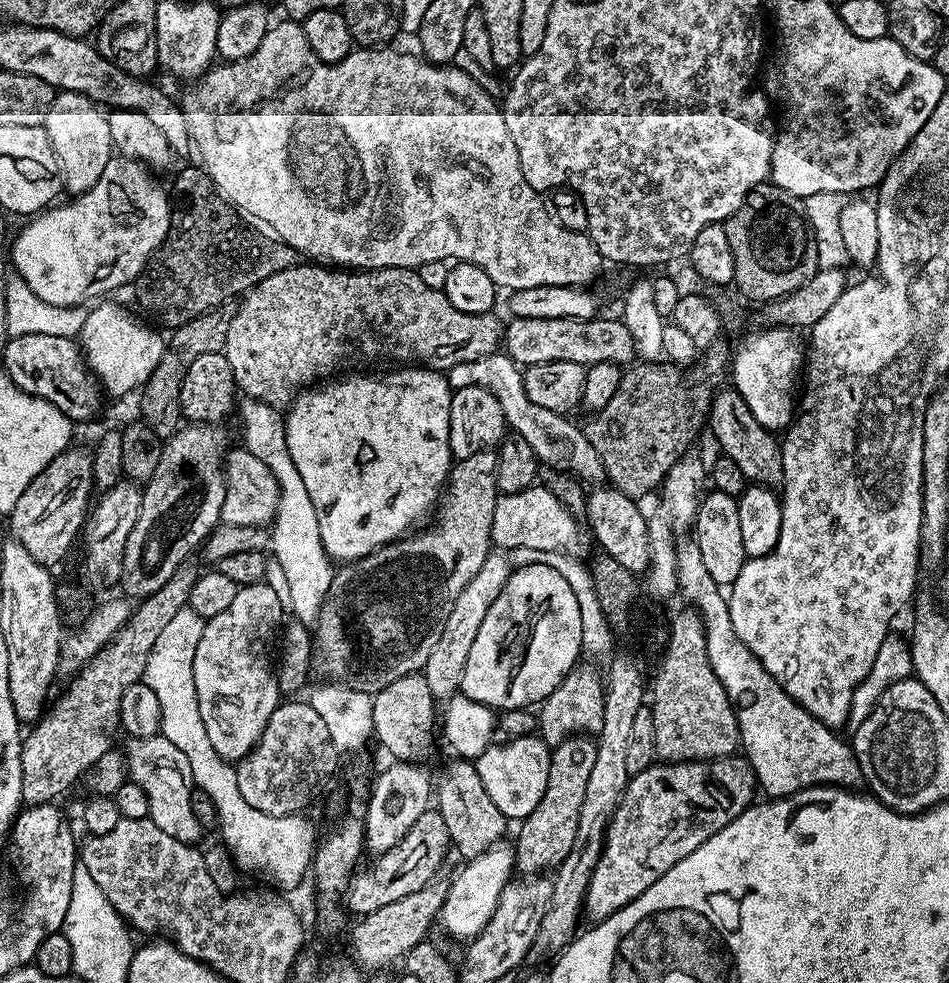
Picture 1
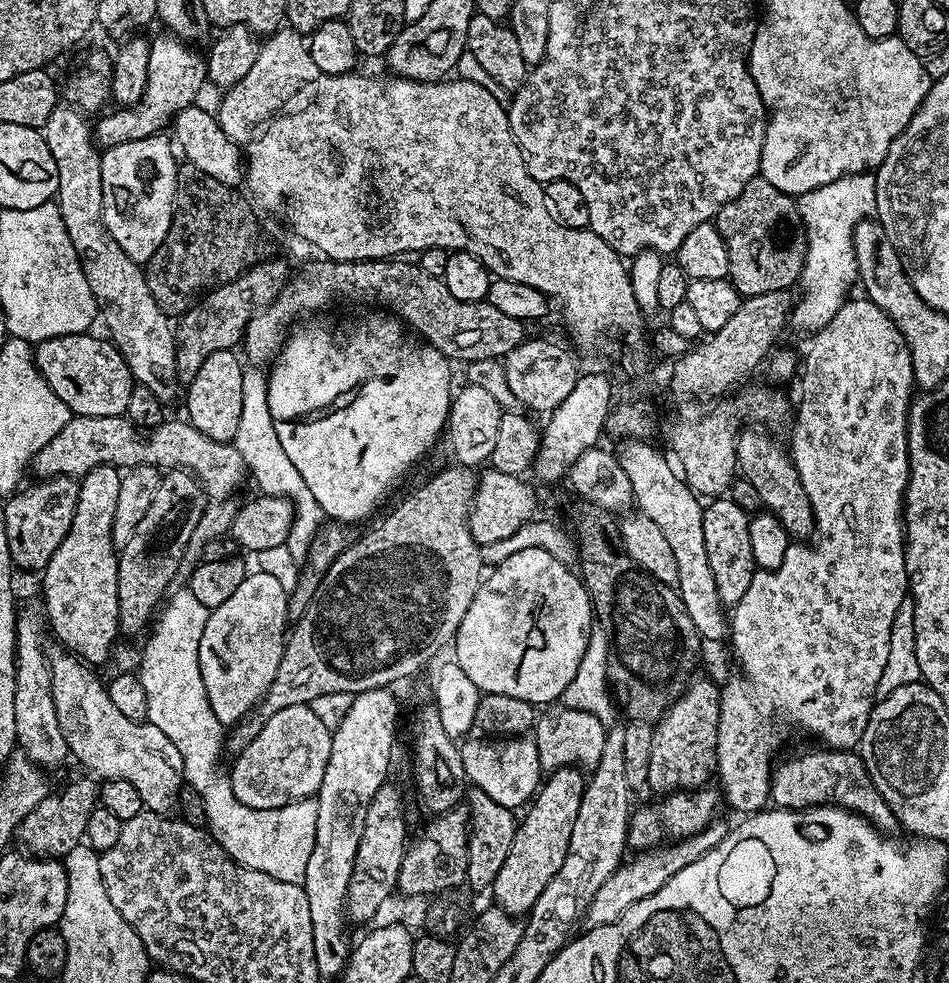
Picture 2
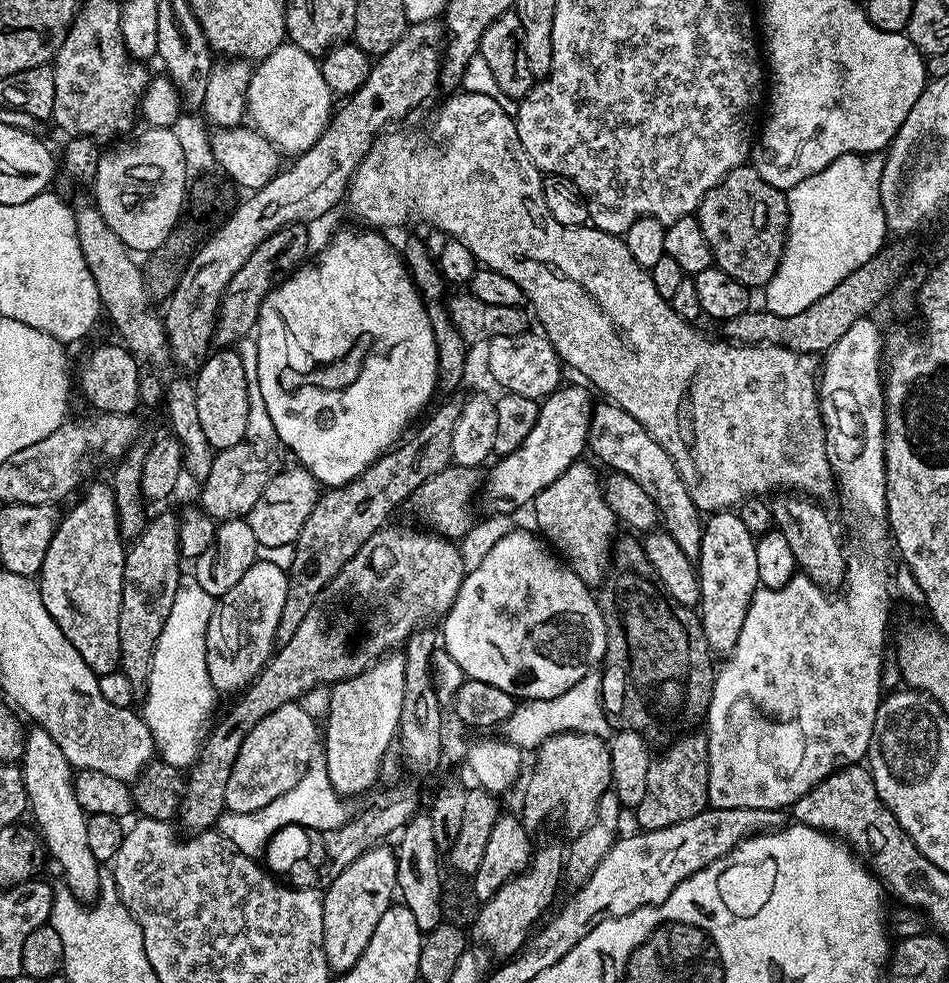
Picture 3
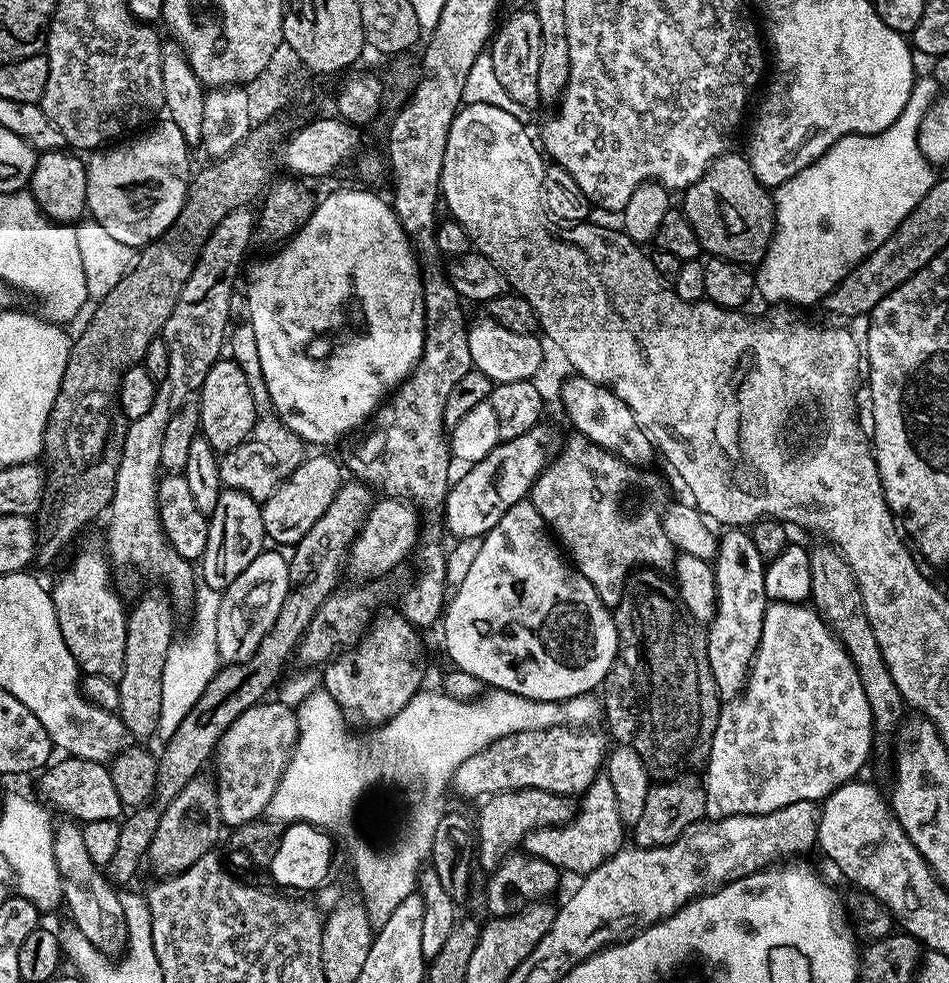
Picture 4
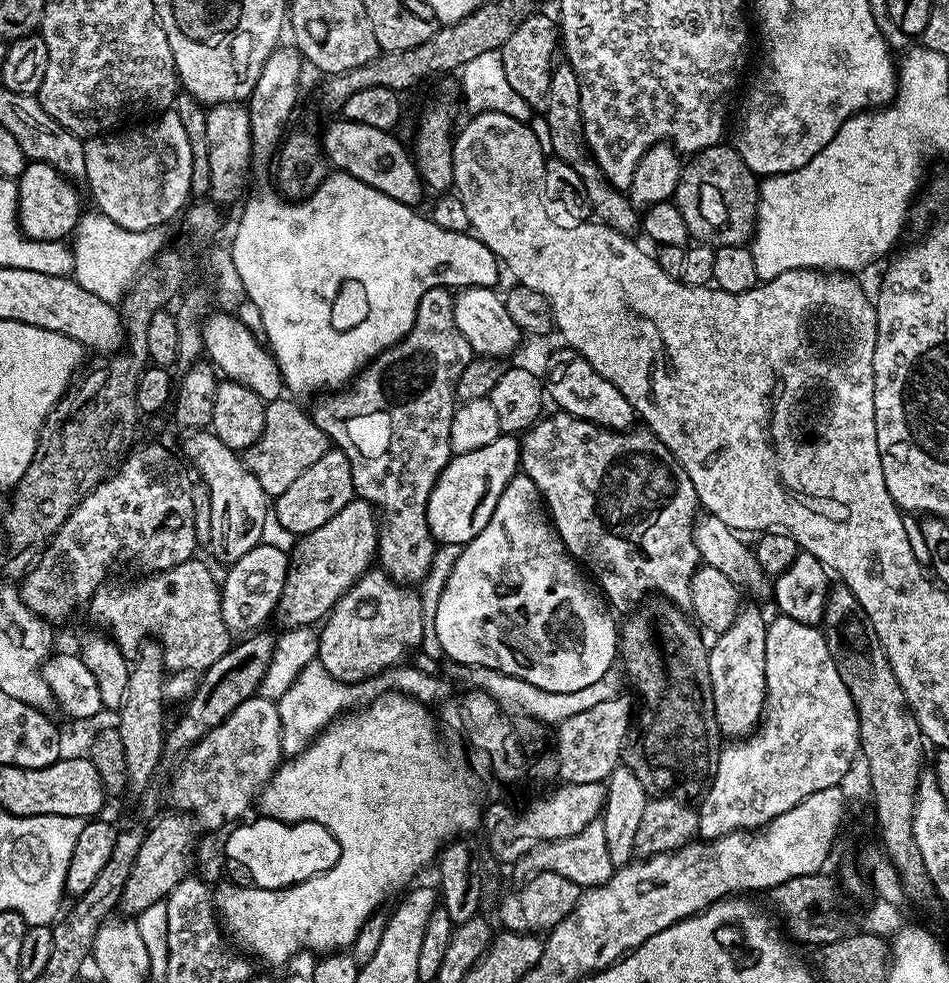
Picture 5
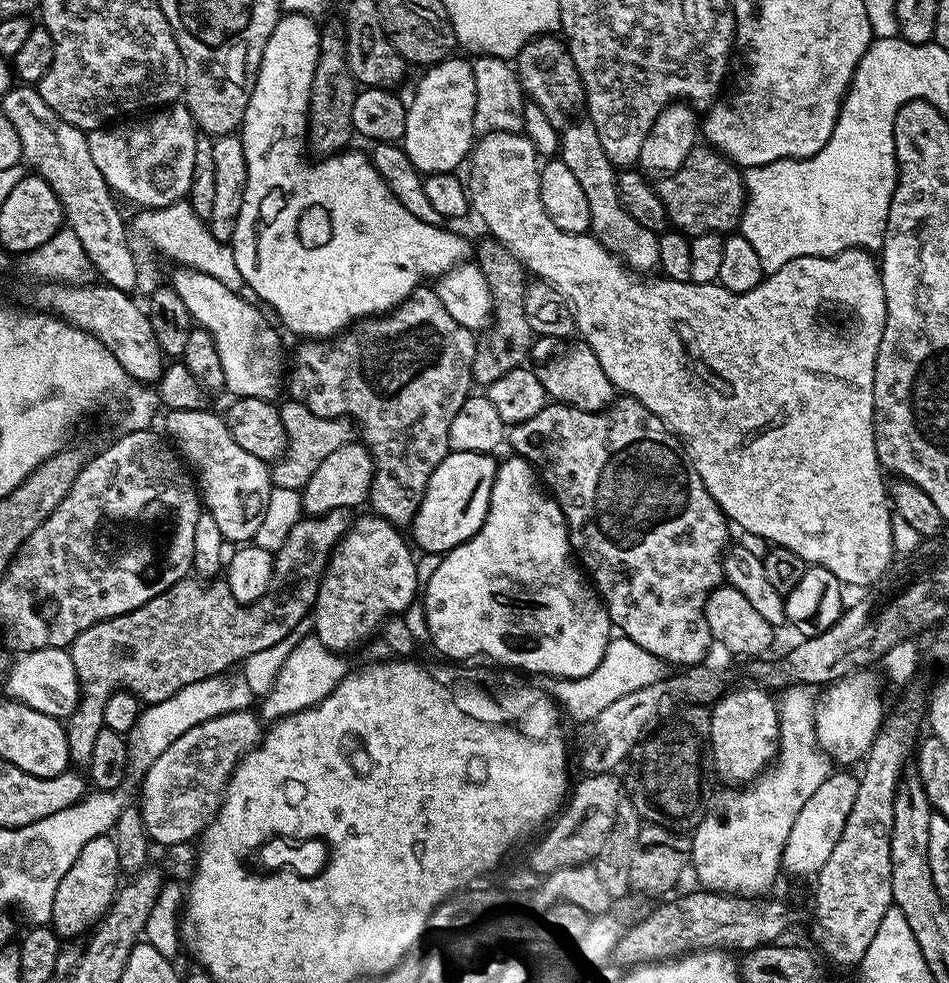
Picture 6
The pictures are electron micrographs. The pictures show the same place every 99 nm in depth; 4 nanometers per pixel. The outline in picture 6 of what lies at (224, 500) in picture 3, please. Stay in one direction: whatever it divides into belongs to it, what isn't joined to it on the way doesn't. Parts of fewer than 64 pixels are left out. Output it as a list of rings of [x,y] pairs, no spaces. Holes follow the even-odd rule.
[[[288,398],[285,401],[285,404],[279,405],[279,409],[286,443],[279,460],[271,465],[272,483],[288,490],[303,490],[306,482],[314,478],[314,470],[318,470],[318,465],[333,450],[353,443],[357,439],[358,432],[351,419],[322,418],[306,410],[306,406],[302,406],[296,400]]]

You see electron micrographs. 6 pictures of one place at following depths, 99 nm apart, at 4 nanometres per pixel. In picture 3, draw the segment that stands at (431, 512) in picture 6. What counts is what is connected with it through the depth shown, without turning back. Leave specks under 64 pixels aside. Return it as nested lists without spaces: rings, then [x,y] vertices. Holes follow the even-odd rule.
[[[572,384],[561,386],[540,404],[538,422],[534,422],[534,430],[526,434],[526,442],[518,446],[509,456],[501,456],[495,462],[482,484],[482,496],[488,499],[489,509],[497,513],[515,513],[515,508],[531,505],[532,499],[550,482],[558,478],[571,464],[585,455],[588,443],[588,423],[594,407],[593,393],[587,387],[579,388]]]

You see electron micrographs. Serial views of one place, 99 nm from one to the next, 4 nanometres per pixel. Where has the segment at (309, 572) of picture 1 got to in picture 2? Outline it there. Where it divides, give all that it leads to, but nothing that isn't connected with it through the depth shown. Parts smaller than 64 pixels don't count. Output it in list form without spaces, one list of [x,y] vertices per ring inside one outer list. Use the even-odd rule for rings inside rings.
[[[256,366],[245,367],[242,374],[242,415],[234,443],[238,454],[242,454],[242,462],[251,479],[252,476],[256,479],[259,491],[265,496],[282,496],[291,502],[296,516],[290,526],[287,546],[296,561],[307,561],[310,542],[314,542],[326,517],[318,502],[314,502],[314,494],[310,494],[306,482],[302,482],[302,474],[298,474],[295,460],[288,457],[286,450],[282,450],[282,442],[278,442],[278,430],[274,430],[274,418],[270,418],[268,378]]]

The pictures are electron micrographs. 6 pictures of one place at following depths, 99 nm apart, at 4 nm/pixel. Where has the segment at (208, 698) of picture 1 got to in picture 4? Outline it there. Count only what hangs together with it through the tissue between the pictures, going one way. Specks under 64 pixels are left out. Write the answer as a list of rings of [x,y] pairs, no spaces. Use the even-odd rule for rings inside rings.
[[[265,550],[230,582],[221,595],[217,618],[217,653],[224,664],[246,662],[258,650],[258,642],[266,638],[288,589],[288,562],[274,550]]]

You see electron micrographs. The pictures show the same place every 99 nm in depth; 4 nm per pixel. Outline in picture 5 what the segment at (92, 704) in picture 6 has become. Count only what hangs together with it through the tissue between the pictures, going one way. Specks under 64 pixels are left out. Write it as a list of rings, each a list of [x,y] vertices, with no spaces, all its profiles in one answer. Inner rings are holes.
[[[354,498],[346,506],[342,506],[342,510],[338,510],[338,514],[334,514],[334,518],[330,518],[330,522],[318,526],[318,530],[314,530],[310,534],[299,537],[290,553],[291,564],[288,577],[282,586],[280,600],[276,603],[275,623],[280,623],[279,627],[284,630],[319,625],[332,611],[332,607],[351,590],[352,585],[357,584],[373,567],[378,556],[381,535],[382,528],[378,523],[376,509],[370,502]],[[200,558],[143,578],[133,588],[101,586],[90,601],[97,622],[108,627],[107,635],[125,654],[139,653],[149,638],[155,638],[164,647],[164,666],[169,673],[203,674],[233,647],[233,633],[222,618],[221,585]]]

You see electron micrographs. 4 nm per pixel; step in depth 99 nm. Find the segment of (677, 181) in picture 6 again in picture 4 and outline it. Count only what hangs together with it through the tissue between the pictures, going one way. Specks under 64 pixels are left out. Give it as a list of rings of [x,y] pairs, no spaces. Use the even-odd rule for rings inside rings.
[[[729,150],[713,160],[711,166],[689,188],[683,189],[682,211],[698,234],[701,249],[709,257],[721,256],[735,264],[759,265],[776,230],[776,205],[769,189],[754,174],[747,155]]]

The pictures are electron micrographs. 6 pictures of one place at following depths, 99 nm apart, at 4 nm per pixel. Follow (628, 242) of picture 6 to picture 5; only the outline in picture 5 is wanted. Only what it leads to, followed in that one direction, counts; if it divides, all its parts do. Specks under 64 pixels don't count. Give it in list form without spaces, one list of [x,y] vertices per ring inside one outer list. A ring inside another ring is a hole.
[[[560,62],[553,67],[550,74],[550,90],[544,99],[542,109],[544,121],[550,126],[551,155],[555,159],[566,162],[578,170],[578,178],[586,185],[586,194],[590,194],[590,206],[592,216],[601,224],[607,224],[616,232],[632,234],[641,227],[642,220],[638,215],[638,209],[632,205],[632,201],[619,188],[613,188],[602,174],[602,170],[592,159],[588,146],[584,142],[584,127],[582,126],[582,114],[580,113],[580,87],[578,86],[578,74],[566,62]]]

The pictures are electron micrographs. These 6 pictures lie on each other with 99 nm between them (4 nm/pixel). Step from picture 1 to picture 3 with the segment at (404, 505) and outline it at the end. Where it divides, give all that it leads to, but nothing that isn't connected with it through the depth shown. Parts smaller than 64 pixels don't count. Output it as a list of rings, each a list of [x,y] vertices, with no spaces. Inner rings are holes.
[[[364,230],[361,236],[334,237],[321,250],[316,264],[301,264],[291,276],[285,276],[268,293],[256,319],[254,339],[258,346],[258,386],[262,386],[262,399],[266,401],[270,422],[274,422],[276,440],[284,443],[300,459],[297,460],[299,467],[308,471],[315,478],[317,485],[325,489],[340,488],[358,479],[375,460],[379,460],[409,431],[408,423],[433,403],[432,395],[435,394],[436,388],[438,389],[438,350],[435,348],[436,339],[432,333],[432,323],[426,314],[424,297],[416,289],[412,277],[406,274],[401,253],[397,249],[395,252],[384,236],[387,235],[376,230]]]

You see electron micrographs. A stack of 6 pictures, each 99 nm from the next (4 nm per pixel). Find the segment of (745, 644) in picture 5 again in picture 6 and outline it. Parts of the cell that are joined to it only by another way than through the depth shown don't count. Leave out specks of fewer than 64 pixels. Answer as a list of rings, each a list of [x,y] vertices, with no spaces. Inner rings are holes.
[[[763,686],[733,687],[710,711],[710,742],[714,768],[728,780],[751,781],[776,759],[780,747],[780,709],[773,693]]]

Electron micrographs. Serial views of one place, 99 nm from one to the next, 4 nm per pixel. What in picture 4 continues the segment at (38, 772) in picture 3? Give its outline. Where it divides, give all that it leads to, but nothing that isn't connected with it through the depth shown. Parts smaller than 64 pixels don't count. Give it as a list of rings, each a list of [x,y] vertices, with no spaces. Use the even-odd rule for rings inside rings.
[[[71,818],[61,821],[54,828],[54,858],[62,882],[63,901],[70,910],[69,917],[98,951],[111,957],[121,955],[127,948],[128,927],[125,924],[125,911],[122,910],[119,891],[87,853],[81,825]]]

